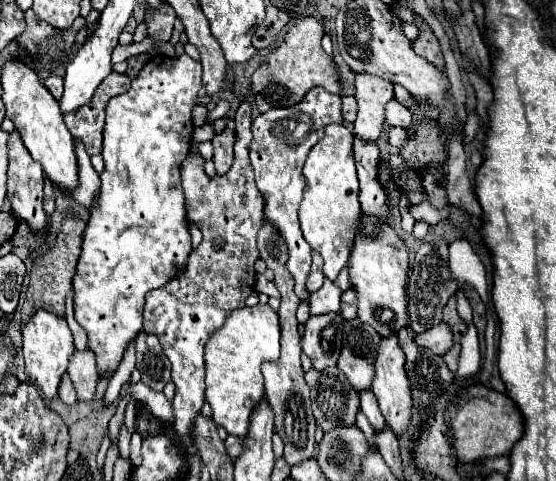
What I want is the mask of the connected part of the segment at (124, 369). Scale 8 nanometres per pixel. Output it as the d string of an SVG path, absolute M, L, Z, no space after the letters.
M131 342L129 348L127 348L127 352L125 352L125 356L123 356L123 360L121 360L121 364L119 364L119 368L117 368L117 372L115 372L115 374L111 376L111 380L109 380L107 392L105 392L105 396L103 396L103 404L105 404L105 406L109 406L113 400L119 398L121 386L129 380L133 368L135 368L135 350L133 350L133 348L135 348L135 344Z

